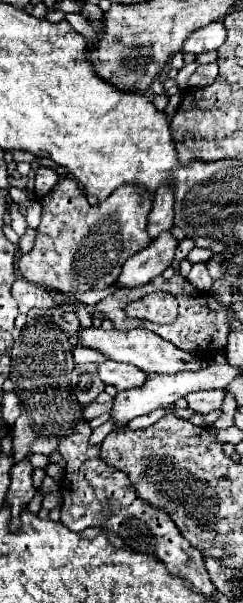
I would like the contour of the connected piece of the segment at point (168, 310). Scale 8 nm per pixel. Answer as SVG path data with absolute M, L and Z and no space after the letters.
M152 292L128 304L126 314L130 318L140 318L156 324L172 324L178 318L178 302L168 292Z

